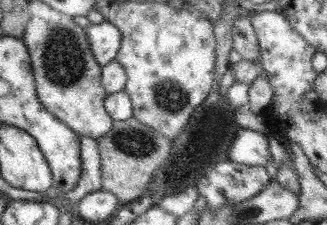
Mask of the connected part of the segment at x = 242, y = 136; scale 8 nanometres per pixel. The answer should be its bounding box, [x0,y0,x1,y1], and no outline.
[228,127,271,167]

